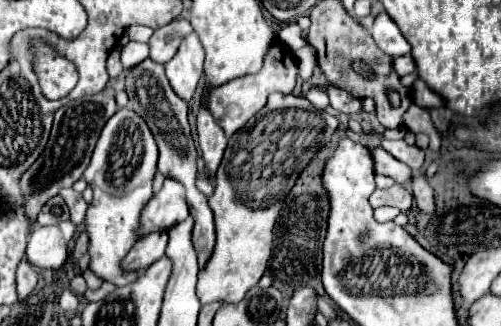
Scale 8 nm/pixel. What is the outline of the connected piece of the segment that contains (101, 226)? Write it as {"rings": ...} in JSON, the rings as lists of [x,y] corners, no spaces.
{"rings":[[[129,107],[119,109],[103,127],[91,163],[83,177],[93,189],[93,203],[87,209],[85,231],[89,233],[91,271],[113,285],[127,285],[137,279],[139,273],[127,273],[121,269],[121,259],[137,241],[137,225],[141,209],[151,199],[151,183],[157,171],[157,143],[145,121]]]}

